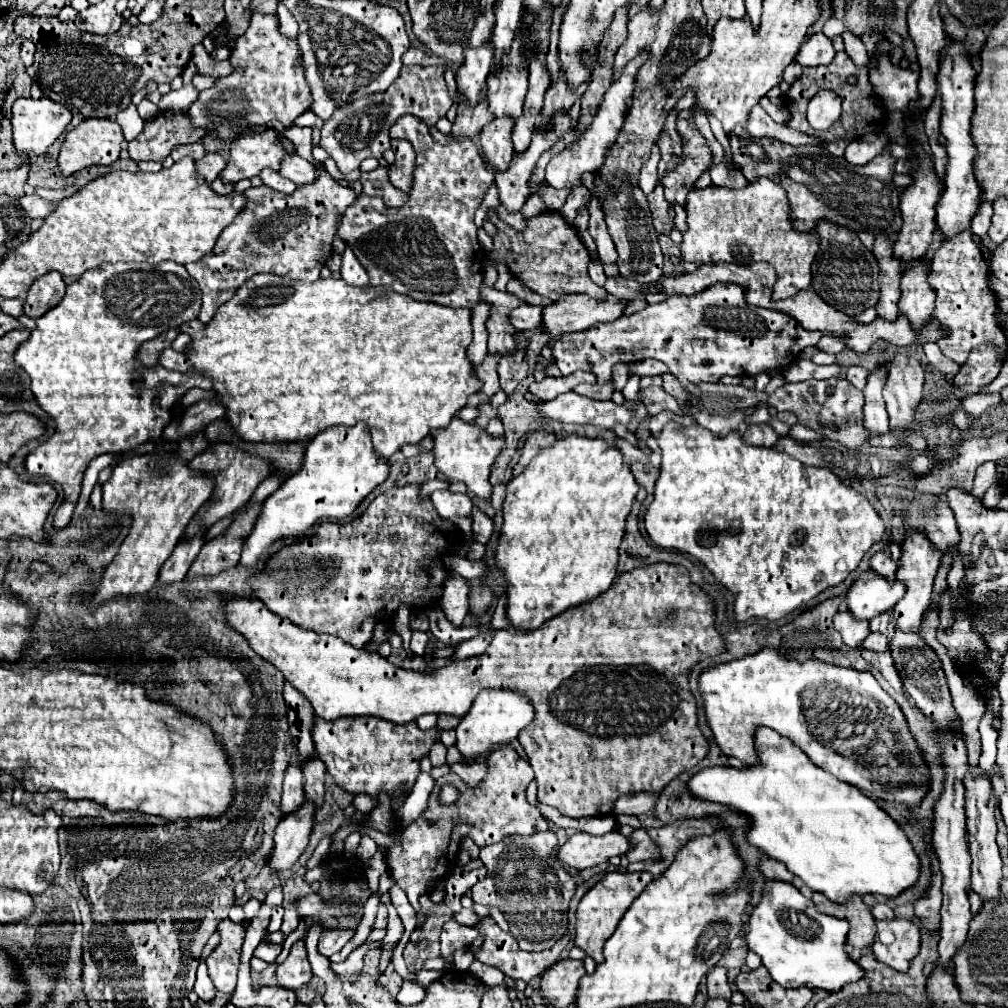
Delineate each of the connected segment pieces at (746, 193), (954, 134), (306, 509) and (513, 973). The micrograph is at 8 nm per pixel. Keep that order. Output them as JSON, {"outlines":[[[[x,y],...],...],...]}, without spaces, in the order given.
{"outlines":[[[[758,177],[744,189],[724,189],[716,185],[708,185],[704,189],[692,189],[688,193],[686,211],[688,211],[688,231],[684,233],[684,243],[680,245],[684,261],[698,265],[710,261],[732,261],[740,265],[750,265],[754,261],[768,261],[778,271],[774,299],[794,297],[798,291],[810,287],[810,265],[818,249],[818,239],[812,233],[800,233],[792,227],[790,201],[786,197],[786,191],[768,177]]],[[[948,43],[948,47],[942,51],[942,63],[938,71],[938,93],[942,101],[940,133],[946,139],[948,165],[944,175],[944,191],[936,205],[936,213],[938,213],[936,221],[946,239],[970,227],[970,221],[980,203],[980,187],[974,179],[974,159],[978,151],[970,135],[970,119],[974,115],[974,79],[976,79],[976,73],[972,69],[970,59],[962,55],[962,47],[954,47],[954,43]]],[[[356,423],[354,427],[330,427],[322,433],[318,433],[312,441],[308,441],[308,451],[304,457],[304,465],[298,473],[294,473],[276,493],[272,493],[264,505],[262,505],[262,513],[256,519],[254,531],[248,539],[244,539],[244,547],[242,547],[242,559],[240,565],[254,565],[258,561],[258,557],[262,553],[266,553],[270,549],[270,545],[282,537],[294,537],[296,533],[304,533],[306,529],[310,529],[314,523],[318,523],[320,519],[344,519],[348,515],[352,515],[356,511],[356,507],[378,487],[386,481],[390,473],[390,463],[388,459],[382,459],[374,453],[372,441],[370,441],[370,429],[366,423]]],[[[492,917],[482,919],[482,923],[478,925],[478,931],[480,931],[480,933],[484,933],[486,941],[484,941],[482,949],[474,953],[474,957],[476,957],[476,959],[480,959],[482,963],[488,963],[488,965],[498,967],[504,975],[510,975],[514,981],[518,981],[518,979],[520,979],[520,981],[524,981],[524,983],[530,983],[534,977],[542,975],[542,971],[544,971],[544,969],[548,969],[550,965],[554,965],[554,963],[558,961],[560,953],[564,951],[564,947],[568,945],[568,941],[570,941],[570,937],[568,937],[568,935],[564,935],[564,937],[562,937],[562,939],[560,939],[560,941],[558,941],[552,949],[546,949],[546,951],[540,951],[540,953],[528,953],[528,951],[522,951],[522,949],[518,947],[516,939],[512,937],[512,933],[502,931],[502,929],[494,923],[494,919],[492,919]]]]}

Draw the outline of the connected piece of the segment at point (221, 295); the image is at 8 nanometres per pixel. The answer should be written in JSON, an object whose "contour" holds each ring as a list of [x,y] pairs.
{"contour":[[[315,167],[315,171],[316,181],[298,187],[294,195],[282,195],[266,185],[250,187],[244,193],[248,199],[246,211],[222,231],[214,251],[198,263],[186,265],[202,289],[202,311],[198,315],[202,323],[210,323],[218,307],[252,275],[271,273],[300,281],[320,277],[320,269],[332,255],[330,245],[337,230],[338,215],[356,201],[356,193],[350,187],[338,185],[326,169]]]}

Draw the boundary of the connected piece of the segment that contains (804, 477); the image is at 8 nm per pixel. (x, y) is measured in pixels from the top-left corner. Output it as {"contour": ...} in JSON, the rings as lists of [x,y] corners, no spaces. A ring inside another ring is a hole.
{"contour":[[[668,423],[662,433],[658,435],[658,445],[662,449],[662,467],[660,467],[660,479],[656,481],[656,491],[654,491],[654,501],[648,505],[648,513],[644,517],[644,523],[646,523],[646,531],[652,539],[654,545],[658,547],[668,547],[668,549],[678,549],[678,551],[686,551],[690,553],[692,557],[700,559],[710,571],[712,575],[722,583],[726,585],[734,597],[736,597],[736,605],[734,605],[734,613],[736,613],[736,619],[738,621],[746,621],[750,617],[766,617],[770,621],[778,621],[782,617],[786,617],[788,613],[792,613],[794,609],[798,609],[802,603],[810,601],[812,597],[816,597],[820,591],[824,591],[826,587],[832,587],[832,585],[838,585],[842,583],[860,563],[860,559],[864,557],[864,553],[874,545],[878,543],[882,537],[884,537],[884,521],[880,519],[880,515],[876,513],[876,509],[868,503],[868,499],[858,493],[854,487],[848,487],[844,485],[838,475],[834,475],[832,471],[828,469],[822,469],[822,467],[808,467],[808,465],[802,465],[800,461],[792,459],[788,453],[780,453],[776,449],[768,449],[768,447],[756,447],[756,445],[748,445],[742,435],[738,431],[732,431],[728,435],[714,435],[710,433],[708,429],[700,427],[700,425],[692,425],[692,427],[680,427],[676,423]],[[710,521],[714,525],[718,525],[720,529],[716,529],[716,541],[714,545],[710,543],[702,543],[700,541],[700,535],[698,531],[702,531],[700,527],[704,523],[710,525]]]}

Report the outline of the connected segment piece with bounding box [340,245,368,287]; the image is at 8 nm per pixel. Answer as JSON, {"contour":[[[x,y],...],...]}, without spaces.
{"contour":[[[346,245],[346,251],[342,255],[342,279],[346,283],[352,283],[352,285],[358,285],[358,287],[366,287],[368,285],[368,275],[366,275],[366,269],[360,265],[360,261],[356,259],[354,251]]]}

